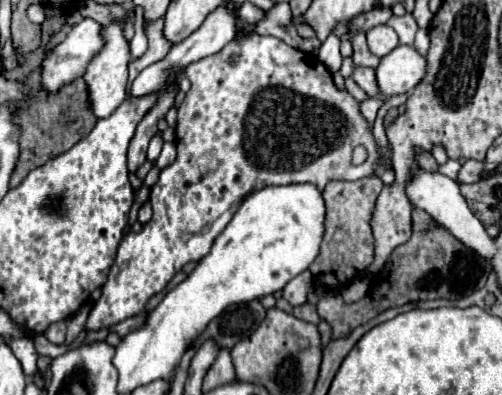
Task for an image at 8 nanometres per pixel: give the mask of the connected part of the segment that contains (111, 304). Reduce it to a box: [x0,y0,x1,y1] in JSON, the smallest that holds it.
[86,30,378,332]

